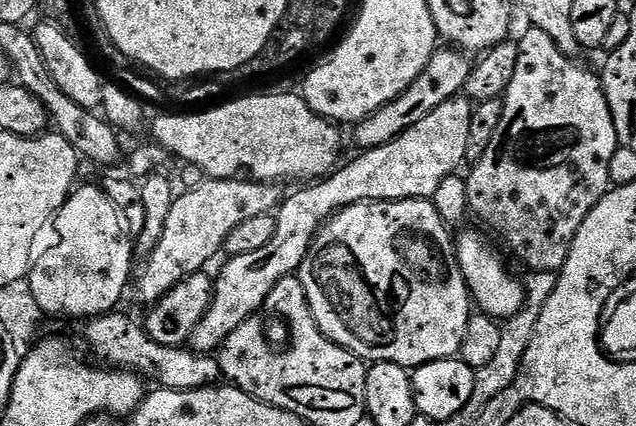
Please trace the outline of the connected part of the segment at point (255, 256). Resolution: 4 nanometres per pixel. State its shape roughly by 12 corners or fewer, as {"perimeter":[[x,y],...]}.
{"perimeter":[[471,102],[440,103],[277,210],[229,258],[193,348],[221,350],[361,201],[424,201],[466,161]]}

